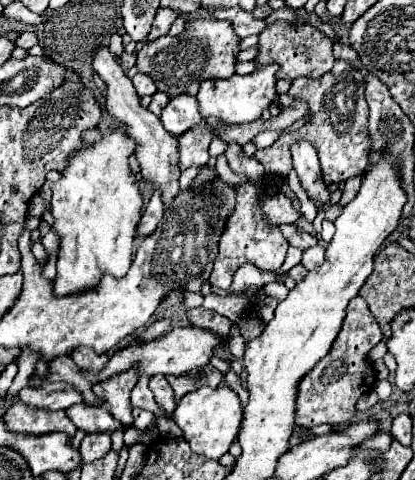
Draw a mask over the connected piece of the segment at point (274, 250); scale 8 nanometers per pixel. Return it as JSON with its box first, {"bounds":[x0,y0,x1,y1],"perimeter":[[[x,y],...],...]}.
{"bounds":[209,182,287,290],"perimeter":[[[245,182],[235,186],[237,190],[237,206],[233,208],[233,214],[229,216],[229,222],[225,224],[225,230],[221,234],[219,240],[219,254],[213,262],[213,272],[209,276],[209,282],[227,290],[231,284],[233,274],[237,272],[237,268],[245,262],[255,264],[259,270],[279,270],[285,254],[287,254],[287,240],[283,238],[283,234],[279,232],[279,228],[271,228],[263,218],[261,218],[261,210],[257,208],[257,186],[253,182]]]}

